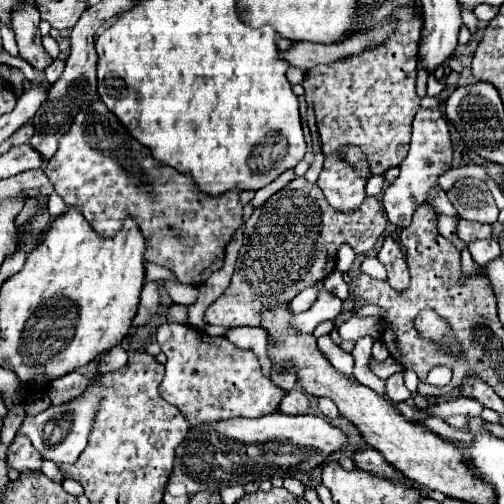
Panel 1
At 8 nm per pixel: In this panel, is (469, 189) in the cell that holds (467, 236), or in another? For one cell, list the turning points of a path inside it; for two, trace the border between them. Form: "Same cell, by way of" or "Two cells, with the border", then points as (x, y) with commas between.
Two cells, with the border (459, 218), (466, 219), (469, 221), (478, 221), (481, 223), (490, 223), (494, 225)

